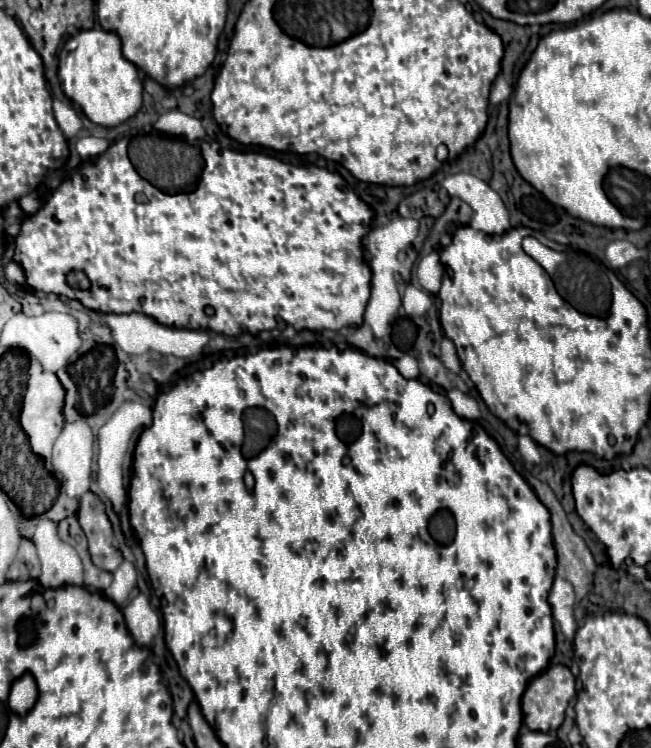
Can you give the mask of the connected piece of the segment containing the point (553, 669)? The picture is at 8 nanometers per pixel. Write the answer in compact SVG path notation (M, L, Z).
M550 665L546 671L536 675L524 697L522 697L522 711L524 711L524 725L532 731L556 731L564 721L564 711L570 699L576 695L576 677L566 665Z

